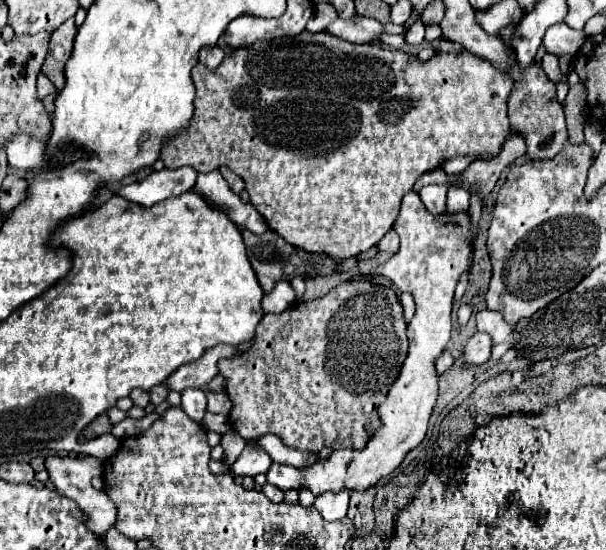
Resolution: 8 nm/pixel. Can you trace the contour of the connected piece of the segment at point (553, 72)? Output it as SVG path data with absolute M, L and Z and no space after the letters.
M547 53L547 55L543 57L541 65L543 65L545 75L551 79L551 83L555 83L555 85L557 85L557 83L567 83L567 75L559 69L559 59L557 59L555 55Z

